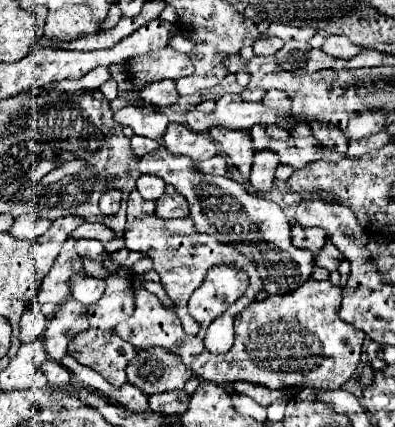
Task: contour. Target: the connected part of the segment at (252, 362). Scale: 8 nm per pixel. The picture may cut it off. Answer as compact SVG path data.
M311 278L291 294L269 296L263 302L249 304L235 318L233 348L221 356L213 356L209 350L205 350L205 326L199 324L199 334L189 336L183 332L177 314L163 308L161 302L143 286L135 286L133 296L133 316L113 326L113 332L131 342L137 350L161 346L175 352L187 364L187 368L193 370L193 374L207 382L223 384L241 380L273 390L291 386L339 388L353 376L353 370L357 370L361 360L365 334L339 318L341 286L335 286L329 280L317 282Z

